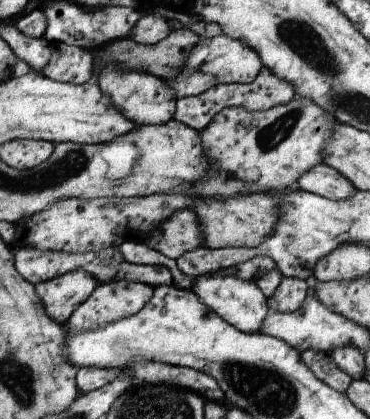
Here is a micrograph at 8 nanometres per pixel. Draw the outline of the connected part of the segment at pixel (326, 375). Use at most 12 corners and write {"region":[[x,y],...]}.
{"region":[[304,350],[300,361],[340,394],[352,379],[328,352]]}

